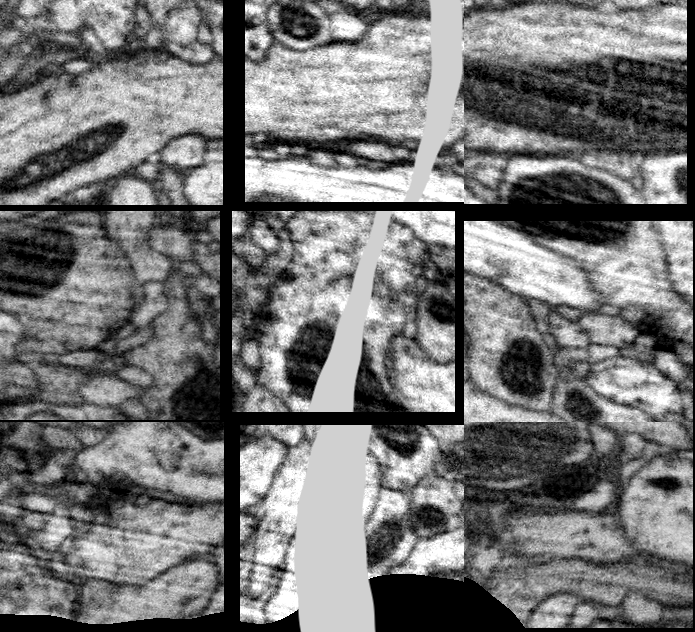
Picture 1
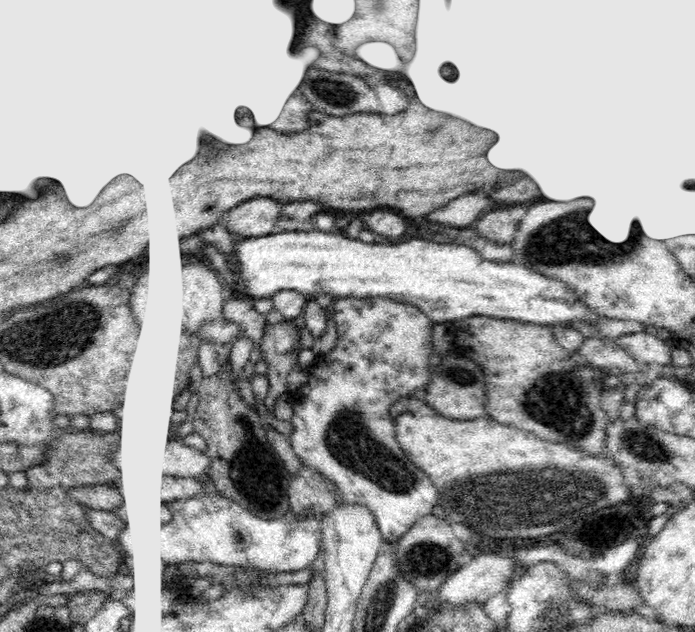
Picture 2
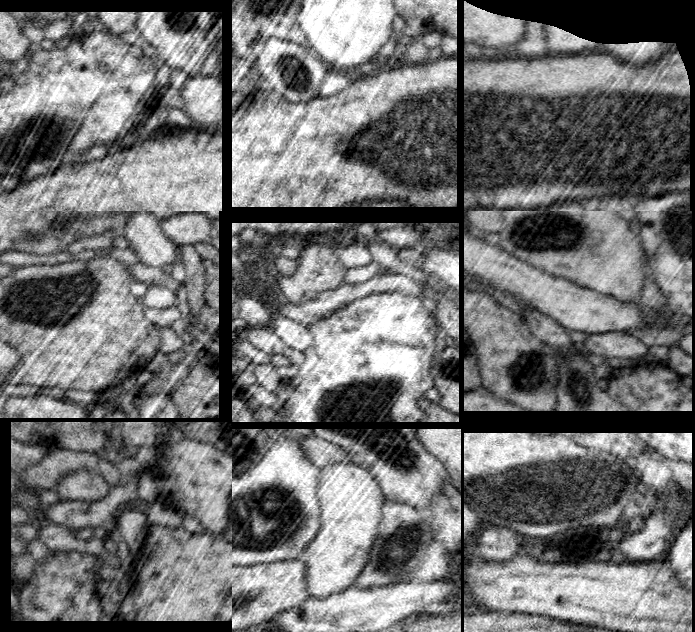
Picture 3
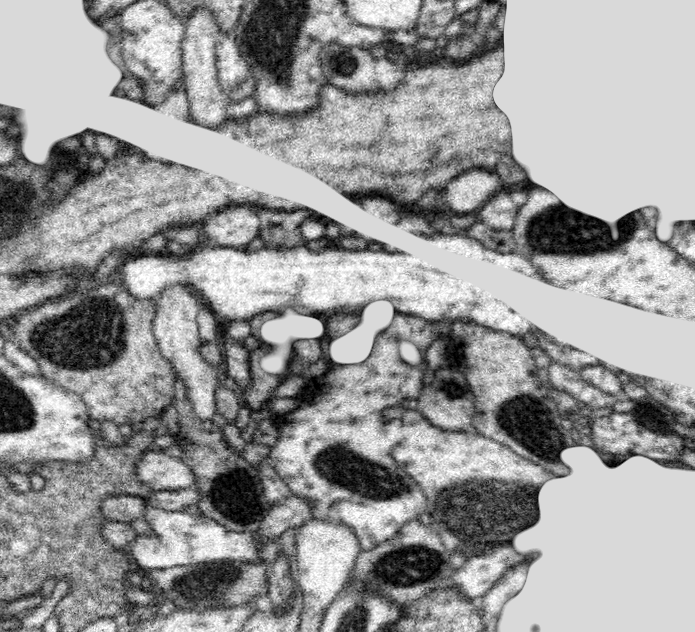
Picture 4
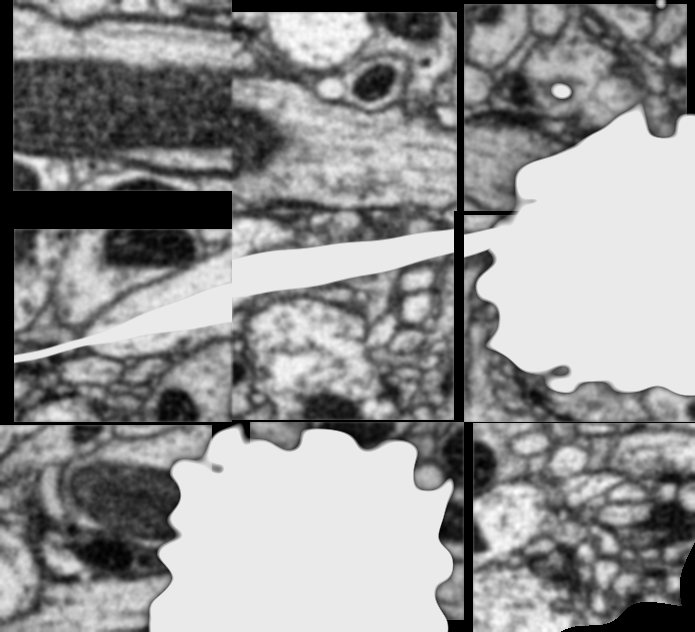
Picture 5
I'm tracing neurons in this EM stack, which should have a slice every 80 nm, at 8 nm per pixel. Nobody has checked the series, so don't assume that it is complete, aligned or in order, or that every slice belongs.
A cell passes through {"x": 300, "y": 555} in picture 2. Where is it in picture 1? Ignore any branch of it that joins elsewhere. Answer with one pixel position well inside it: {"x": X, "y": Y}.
{"x": 156, "y": 453}

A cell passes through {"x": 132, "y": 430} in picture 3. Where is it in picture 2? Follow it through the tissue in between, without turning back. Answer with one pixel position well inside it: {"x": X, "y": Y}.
{"x": 177, "y": 459}

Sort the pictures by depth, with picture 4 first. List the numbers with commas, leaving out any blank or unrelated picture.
4, 2, 1, 5, 3

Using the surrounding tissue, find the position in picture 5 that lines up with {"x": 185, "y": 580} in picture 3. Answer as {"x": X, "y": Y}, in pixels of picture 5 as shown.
{"x": 526, "y": 604}

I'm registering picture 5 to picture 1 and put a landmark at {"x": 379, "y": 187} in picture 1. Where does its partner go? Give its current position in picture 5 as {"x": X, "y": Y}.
{"x": 293, "y": 241}

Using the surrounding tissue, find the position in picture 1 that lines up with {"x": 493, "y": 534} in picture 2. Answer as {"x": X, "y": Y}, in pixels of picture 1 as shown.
{"x": 476, "y": 488}

